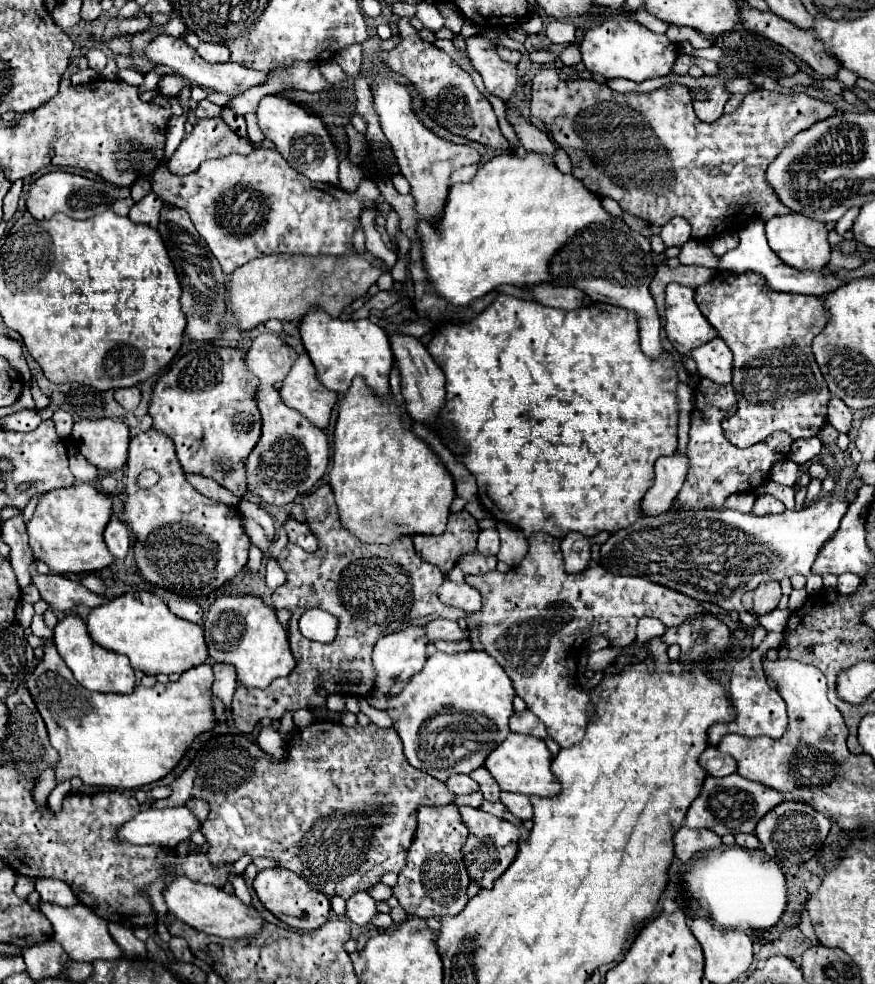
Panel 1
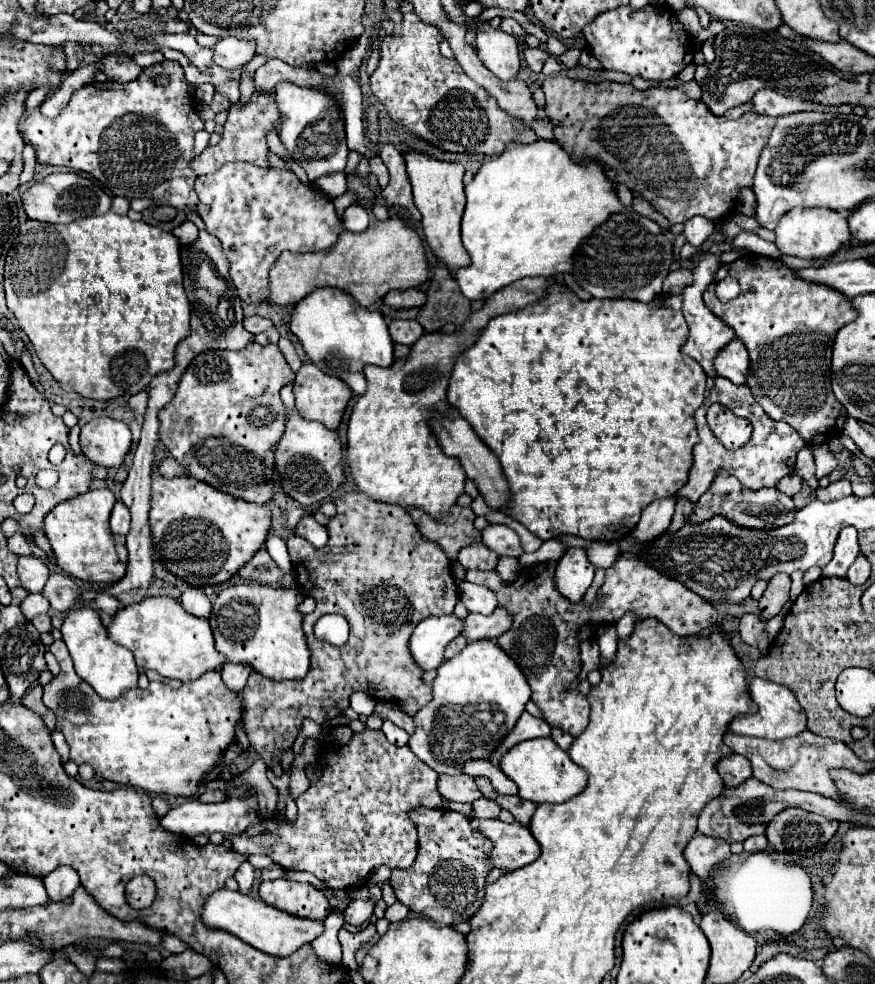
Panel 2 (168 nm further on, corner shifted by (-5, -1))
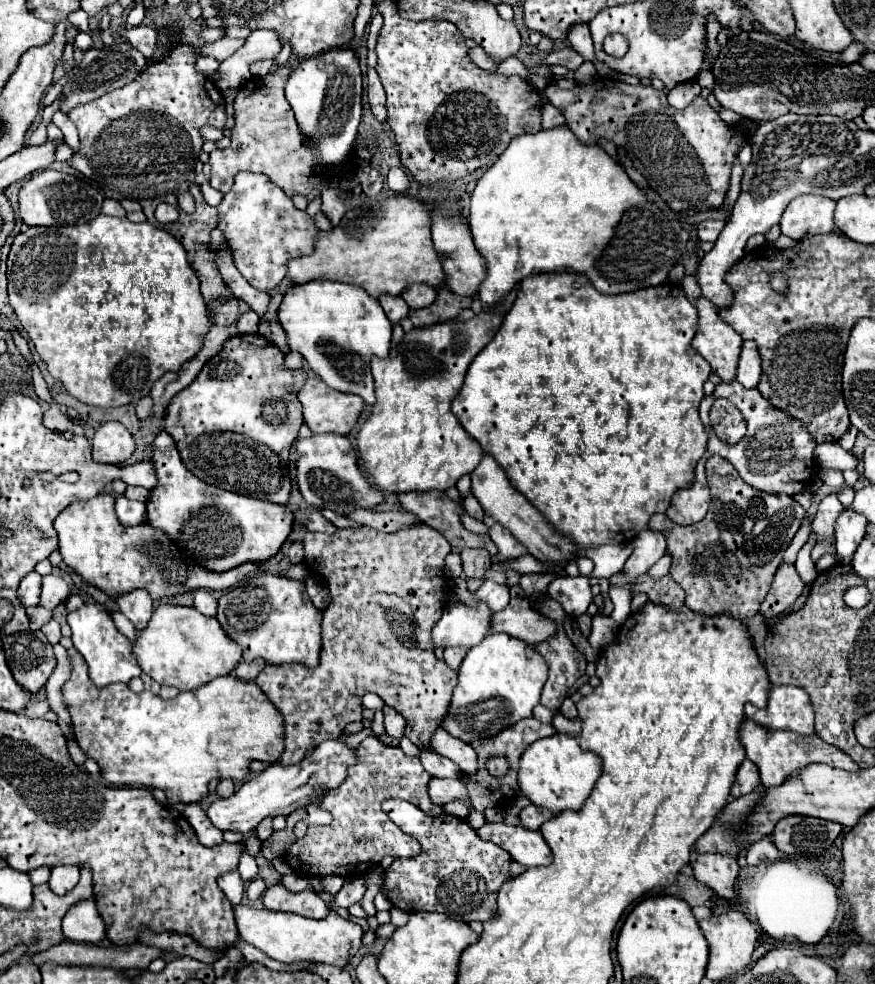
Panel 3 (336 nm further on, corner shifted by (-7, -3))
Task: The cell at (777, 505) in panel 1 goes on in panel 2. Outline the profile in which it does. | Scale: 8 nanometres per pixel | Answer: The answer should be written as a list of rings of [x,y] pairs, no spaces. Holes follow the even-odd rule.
[[[720,472],[716,476],[716,480],[712,482],[712,486],[708,488],[706,494],[702,494],[702,498],[696,502],[696,514],[690,516],[692,522],[704,522],[716,514],[726,516],[728,520],[746,526],[746,528],[778,528],[784,524],[790,524],[794,518],[794,502],[790,496],[778,492],[776,488],[760,488],[760,490],[744,490],[744,492],[736,492],[732,490],[732,476],[726,472]]]

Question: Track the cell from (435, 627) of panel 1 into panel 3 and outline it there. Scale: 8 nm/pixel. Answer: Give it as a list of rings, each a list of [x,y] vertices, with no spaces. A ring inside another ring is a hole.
[[[516,584],[510,586],[510,608],[496,612],[492,618],[492,632],[504,632],[514,638],[522,638],[528,644],[540,644],[554,636],[554,622],[530,608],[526,592]]]

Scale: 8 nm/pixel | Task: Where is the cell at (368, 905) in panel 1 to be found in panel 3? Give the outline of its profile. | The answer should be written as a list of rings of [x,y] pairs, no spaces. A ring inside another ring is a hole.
[[[234,906],[234,918],[238,926],[238,934],[242,940],[250,942],[252,946],[266,952],[270,958],[292,964],[292,962],[326,962],[332,966],[344,968],[348,960],[360,950],[362,946],[362,926],[342,918],[338,912],[328,912],[324,920],[310,920],[304,916],[294,916],[286,912],[270,912],[270,910],[256,910],[248,906]]]

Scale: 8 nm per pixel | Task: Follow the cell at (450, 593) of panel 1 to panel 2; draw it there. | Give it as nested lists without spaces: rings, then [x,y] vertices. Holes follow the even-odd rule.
[[[460,582],[458,584],[458,596],[460,602],[468,608],[468,612],[480,612],[480,614],[492,614],[498,606],[494,592],[486,586],[472,584],[472,582]]]

